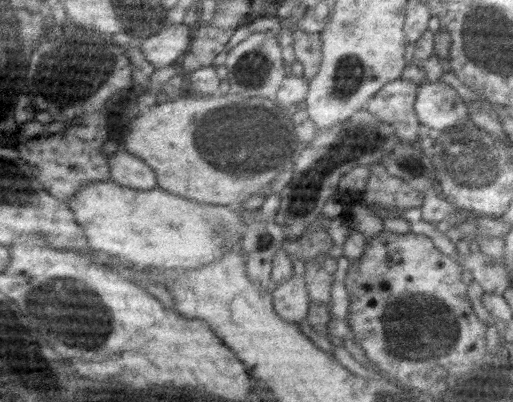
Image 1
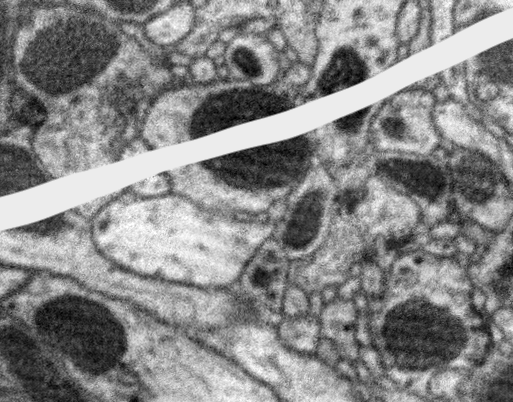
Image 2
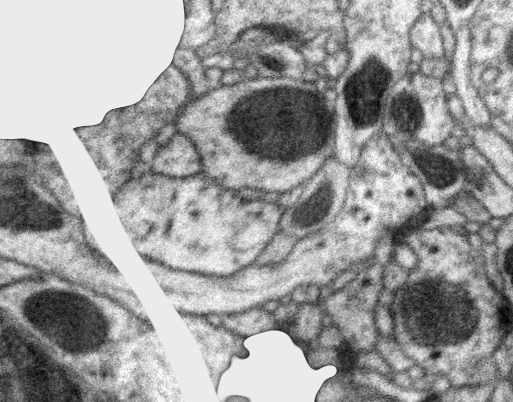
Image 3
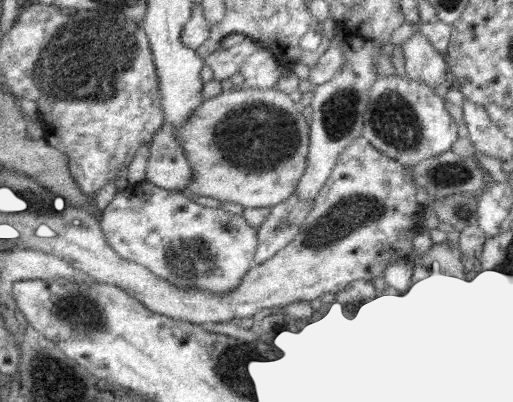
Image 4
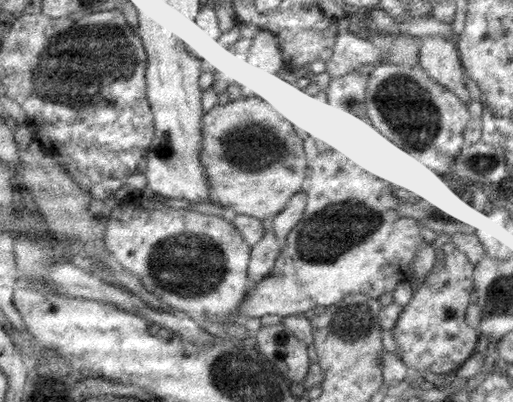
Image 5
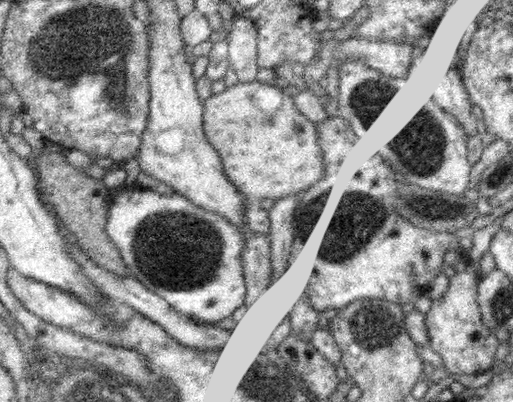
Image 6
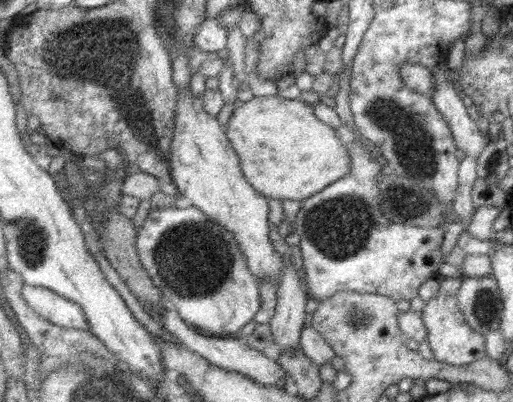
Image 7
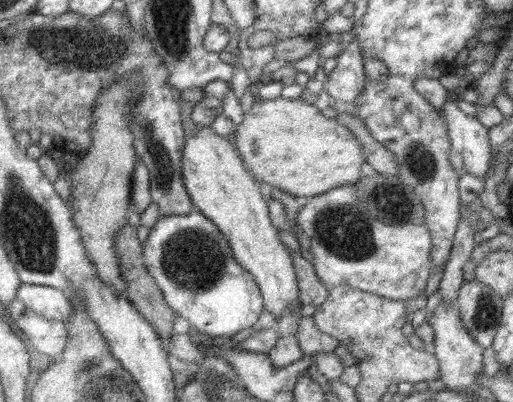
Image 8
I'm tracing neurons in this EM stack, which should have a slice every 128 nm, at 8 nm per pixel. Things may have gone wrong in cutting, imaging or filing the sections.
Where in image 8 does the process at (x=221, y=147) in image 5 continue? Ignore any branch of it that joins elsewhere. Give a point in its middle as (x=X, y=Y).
(x=287, y=143)

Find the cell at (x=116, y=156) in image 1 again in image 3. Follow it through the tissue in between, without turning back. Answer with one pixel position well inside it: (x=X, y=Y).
(x=179, y=158)

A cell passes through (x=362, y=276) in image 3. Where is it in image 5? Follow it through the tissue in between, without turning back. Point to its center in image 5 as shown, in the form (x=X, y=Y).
(x=347, y=336)

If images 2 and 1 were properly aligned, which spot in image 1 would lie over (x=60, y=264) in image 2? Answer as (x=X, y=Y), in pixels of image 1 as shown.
(x=54, y=250)

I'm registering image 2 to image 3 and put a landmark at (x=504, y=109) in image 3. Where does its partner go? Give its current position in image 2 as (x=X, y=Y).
(x=505, y=120)

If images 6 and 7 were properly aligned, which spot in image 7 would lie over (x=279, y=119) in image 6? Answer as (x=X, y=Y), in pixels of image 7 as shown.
(x=290, y=126)

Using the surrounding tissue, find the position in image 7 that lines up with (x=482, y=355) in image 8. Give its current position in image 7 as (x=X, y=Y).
(x=482, y=355)

